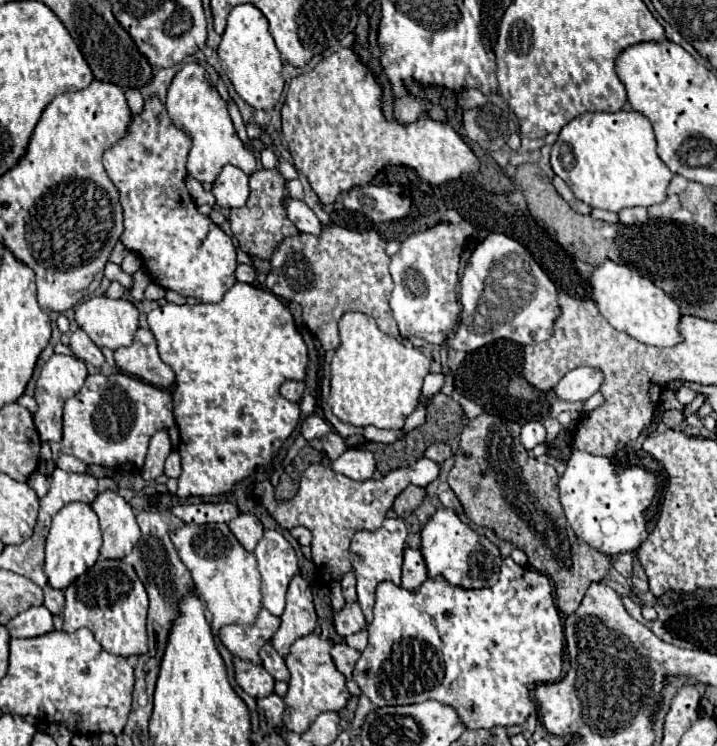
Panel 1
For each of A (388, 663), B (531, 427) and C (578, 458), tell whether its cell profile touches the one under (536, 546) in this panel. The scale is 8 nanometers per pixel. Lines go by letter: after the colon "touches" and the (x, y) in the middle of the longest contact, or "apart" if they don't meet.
A: touches (551, 584)
B: touches (520, 440)
C: touches (570, 524)

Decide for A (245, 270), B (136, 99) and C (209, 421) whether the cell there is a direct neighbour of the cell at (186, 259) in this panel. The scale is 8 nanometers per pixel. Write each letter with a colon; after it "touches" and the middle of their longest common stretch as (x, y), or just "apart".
A: touches (234, 273)
B: touches (142, 110)
C: touches (221, 299)

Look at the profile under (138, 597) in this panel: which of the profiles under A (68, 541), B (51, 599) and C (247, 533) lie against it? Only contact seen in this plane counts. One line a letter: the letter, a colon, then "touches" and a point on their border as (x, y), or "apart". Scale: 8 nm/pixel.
A: touches (82, 574)
B: touches (64, 602)
C: apart

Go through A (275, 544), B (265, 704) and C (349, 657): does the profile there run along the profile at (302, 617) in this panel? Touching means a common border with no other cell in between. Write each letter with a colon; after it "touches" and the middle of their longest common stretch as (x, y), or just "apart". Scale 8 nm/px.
A: touches (286, 594)
B: apart
C: apart

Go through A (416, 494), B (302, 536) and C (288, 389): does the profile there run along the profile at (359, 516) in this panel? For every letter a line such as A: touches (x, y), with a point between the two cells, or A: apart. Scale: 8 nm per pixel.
A: touches (404, 489)
B: touches (304, 527)
C: apart

